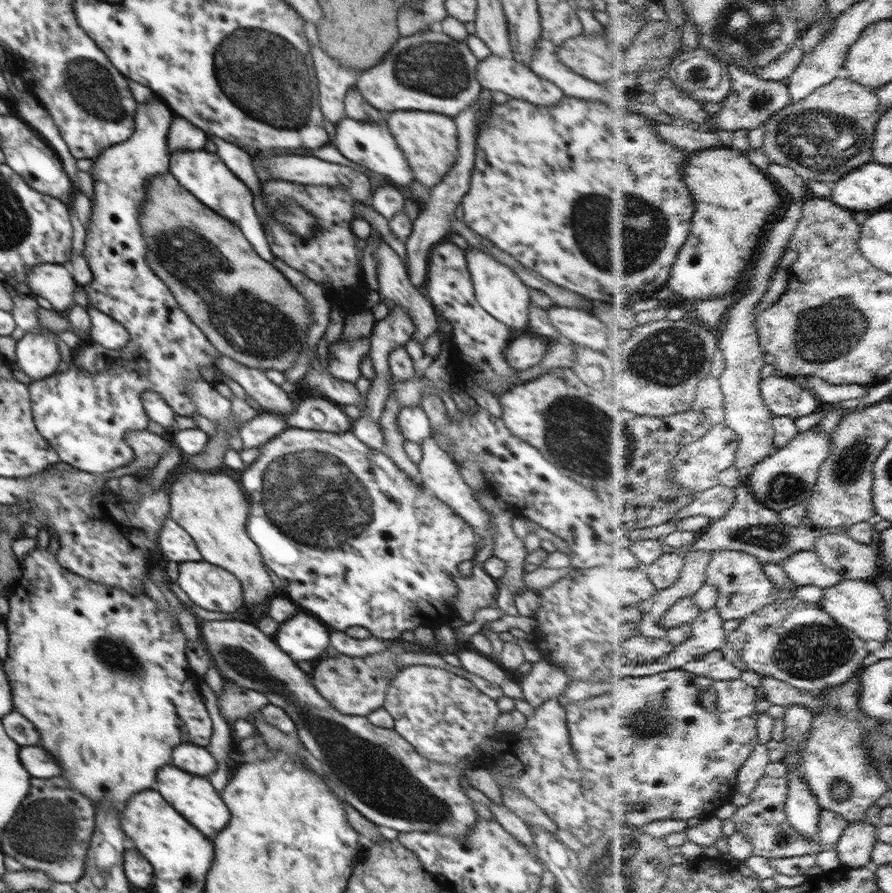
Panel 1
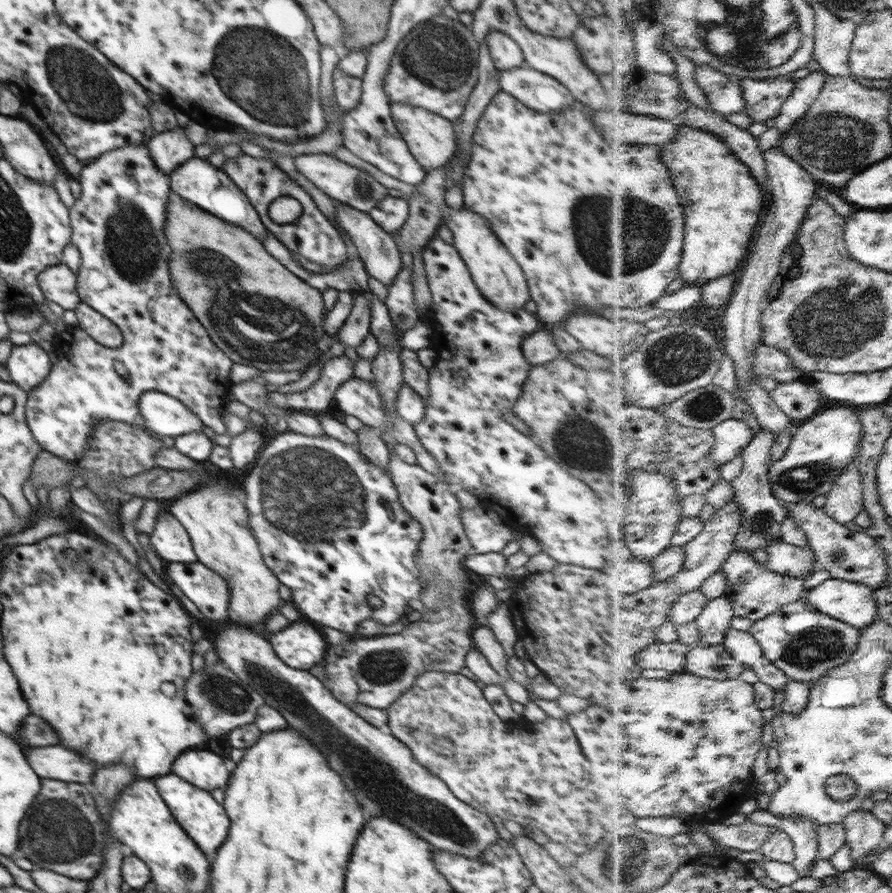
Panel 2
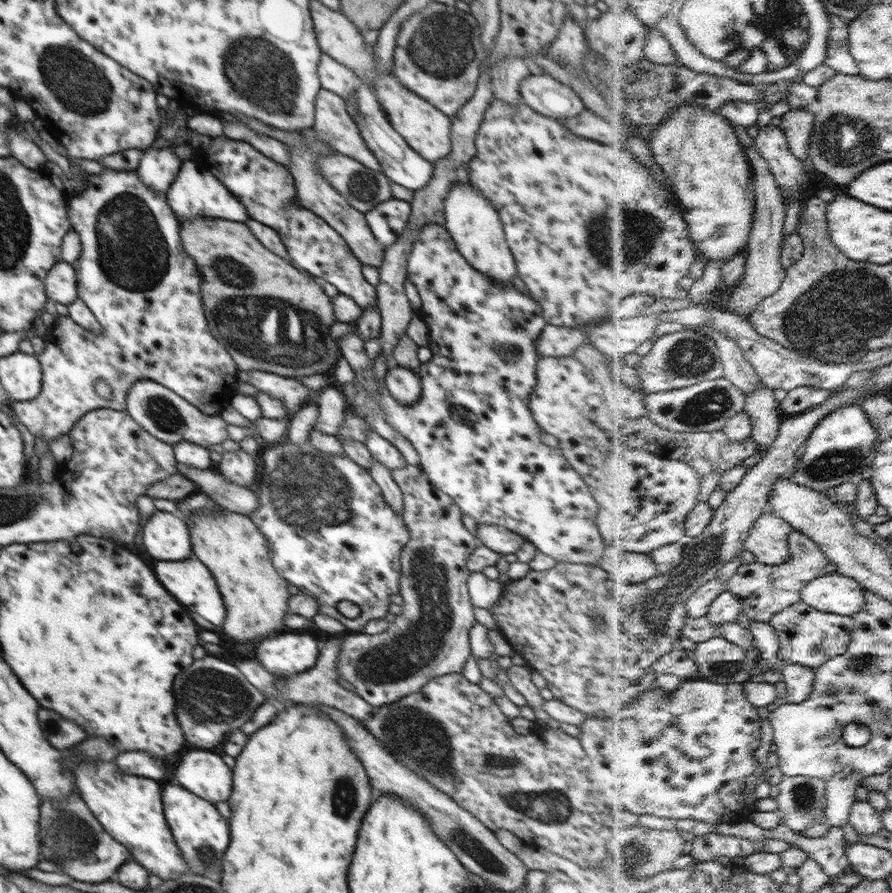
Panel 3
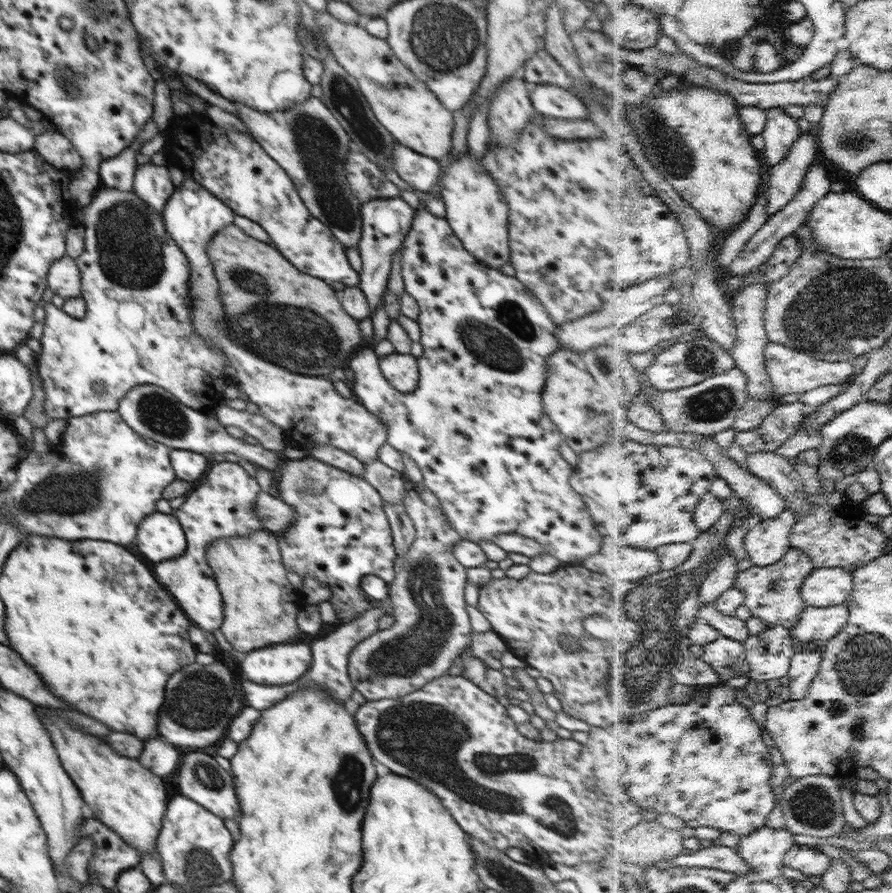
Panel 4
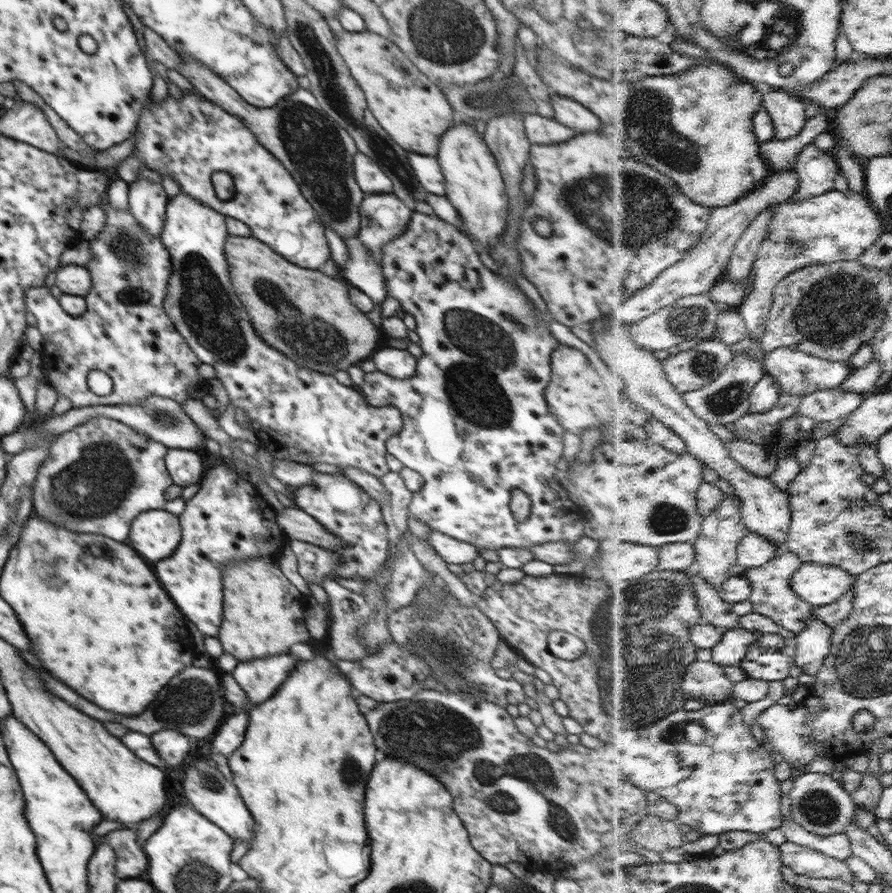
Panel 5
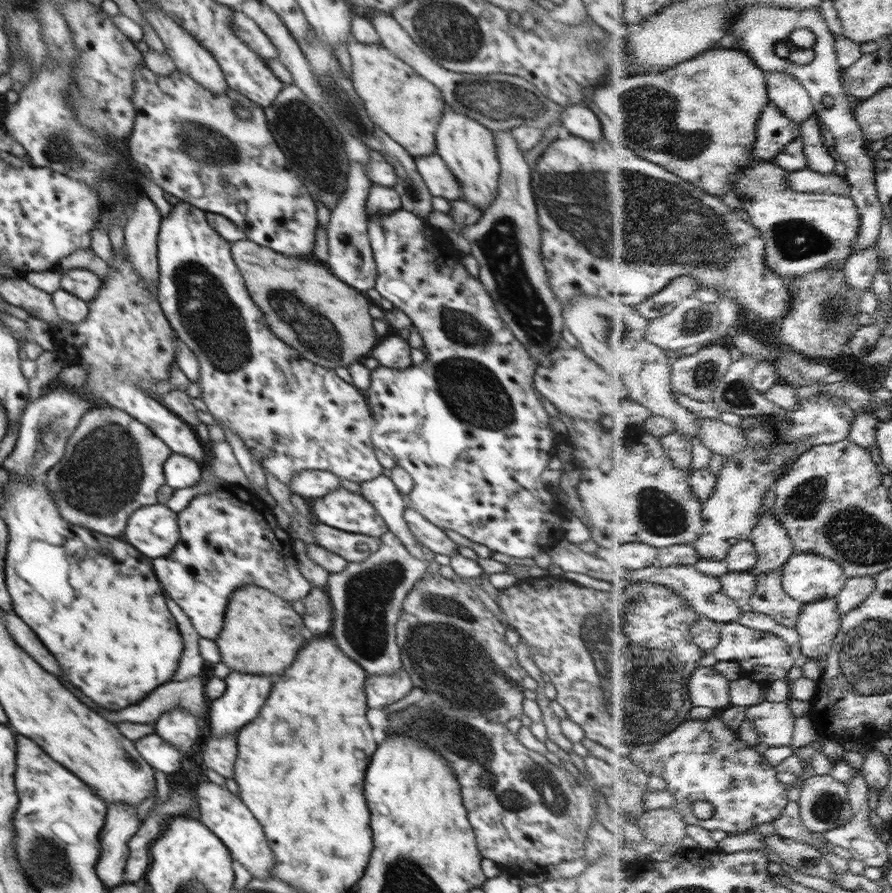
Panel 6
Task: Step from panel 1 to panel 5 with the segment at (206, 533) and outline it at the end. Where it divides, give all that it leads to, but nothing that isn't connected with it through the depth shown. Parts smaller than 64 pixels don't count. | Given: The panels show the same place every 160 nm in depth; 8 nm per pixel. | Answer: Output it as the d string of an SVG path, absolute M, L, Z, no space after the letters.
M256 557L245 561L234 561L223 568L223 616L218 640L224 652L234 654L238 660L264 658L274 654L288 654L292 644L306 643L311 634L305 625L303 607L300 605L302 594L281 571L278 560L272 557Z

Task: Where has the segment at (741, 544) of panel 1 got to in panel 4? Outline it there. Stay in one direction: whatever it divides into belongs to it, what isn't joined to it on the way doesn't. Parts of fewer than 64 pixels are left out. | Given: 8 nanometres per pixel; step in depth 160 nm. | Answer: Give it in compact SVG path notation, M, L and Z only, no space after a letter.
M770 282L746 286L738 296L732 298L733 309L739 326L739 339L732 354L737 367L748 375L749 398L759 398L760 400L779 399L775 382L771 379L767 366L767 346L771 341L767 331L767 304L771 288Z

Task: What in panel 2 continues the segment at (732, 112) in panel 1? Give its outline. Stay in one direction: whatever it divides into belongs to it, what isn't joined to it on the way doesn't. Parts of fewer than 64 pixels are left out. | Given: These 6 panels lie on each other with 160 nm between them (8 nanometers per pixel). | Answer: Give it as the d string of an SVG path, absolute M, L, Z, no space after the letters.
M749 74L743 80L746 90L746 113L753 122L766 122L777 117L797 89L797 82L789 75L776 78L753 79Z

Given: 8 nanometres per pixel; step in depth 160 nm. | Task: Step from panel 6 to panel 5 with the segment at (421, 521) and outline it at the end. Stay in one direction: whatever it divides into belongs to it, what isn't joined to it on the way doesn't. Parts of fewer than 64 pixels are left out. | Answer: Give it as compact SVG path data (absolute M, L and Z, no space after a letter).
M431 529L429 544L448 564L470 564L479 555L477 546Z

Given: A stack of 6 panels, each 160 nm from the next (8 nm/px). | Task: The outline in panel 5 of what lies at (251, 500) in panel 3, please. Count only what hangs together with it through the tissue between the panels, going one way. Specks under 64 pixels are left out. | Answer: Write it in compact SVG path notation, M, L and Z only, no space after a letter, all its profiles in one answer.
M285 507L281 512L276 512L275 519L289 540L300 540L326 550L347 545L341 542L341 538L325 530L313 516L301 508Z

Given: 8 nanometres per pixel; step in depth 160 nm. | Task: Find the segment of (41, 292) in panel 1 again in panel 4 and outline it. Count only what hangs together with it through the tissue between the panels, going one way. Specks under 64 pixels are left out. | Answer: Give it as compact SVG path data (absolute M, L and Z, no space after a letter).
M68 256L56 260L48 271L47 287L64 300L81 297L82 276L76 260Z

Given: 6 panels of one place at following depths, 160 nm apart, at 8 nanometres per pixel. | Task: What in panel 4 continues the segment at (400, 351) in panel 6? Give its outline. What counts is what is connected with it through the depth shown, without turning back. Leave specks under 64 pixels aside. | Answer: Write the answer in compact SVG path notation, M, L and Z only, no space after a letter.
M395 352L378 359L377 363L393 391L408 393L416 390L419 383L419 370L414 356Z

